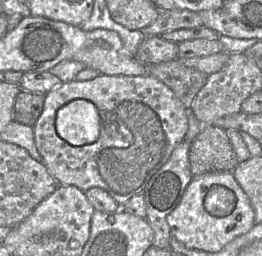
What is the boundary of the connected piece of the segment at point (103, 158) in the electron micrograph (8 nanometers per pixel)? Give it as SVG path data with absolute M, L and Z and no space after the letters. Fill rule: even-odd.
M101 74L88 81L62 83L45 94L42 113L33 128L42 163L59 185L73 185L84 192L99 187L123 206L134 195L144 195L152 176L185 139L188 110L168 86L152 76ZM75 99L92 102L99 113L100 134L92 144L72 146L56 132L57 111Z

